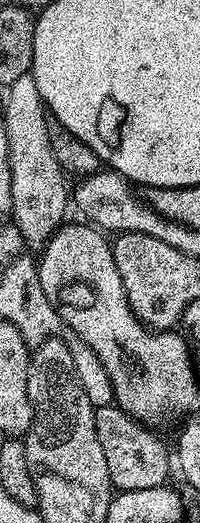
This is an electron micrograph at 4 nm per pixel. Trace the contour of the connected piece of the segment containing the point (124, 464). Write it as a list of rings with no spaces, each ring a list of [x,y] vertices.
[[[116,404],[98,406],[95,409],[95,432],[99,432],[99,444],[103,448],[103,457],[107,460],[107,472],[114,487],[118,491],[155,488],[166,485],[169,478],[169,462],[171,466],[171,450],[164,446],[146,423],[135,419]]]

